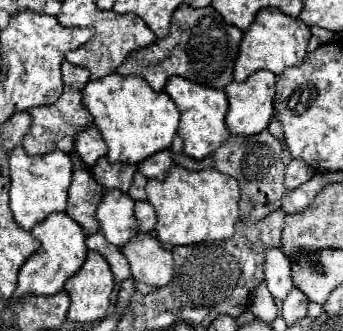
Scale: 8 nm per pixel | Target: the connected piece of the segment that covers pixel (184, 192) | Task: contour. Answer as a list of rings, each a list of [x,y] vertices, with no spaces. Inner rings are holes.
[[[174,166],[164,180],[148,180],[146,192],[148,202],[156,208],[158,214],[156,236],[160,242],[172,246],[198,244],[206,240],[226,240],[234,234],[234,226],[240,218],[238,182],[214,168],[190,172],[182,166]]]

